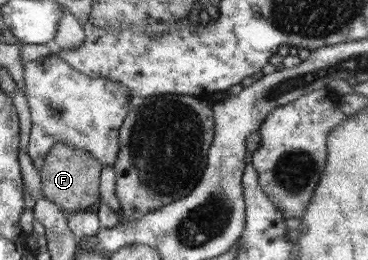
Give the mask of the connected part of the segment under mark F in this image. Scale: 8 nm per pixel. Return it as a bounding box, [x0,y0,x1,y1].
[40,143,102,213]

